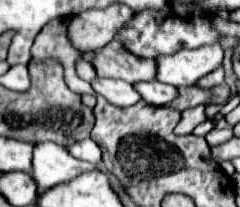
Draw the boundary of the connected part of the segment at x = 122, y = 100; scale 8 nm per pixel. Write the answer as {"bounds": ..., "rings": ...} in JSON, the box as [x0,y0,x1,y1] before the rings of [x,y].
{"bounds":[90,79,138,107],"rings":[[[94,79],[94,83],[90,83],[92,89],[102,95],[106,101],[110,101],[112,105],[118,107],[128,107],[134,105],[138,101],[138,93],[134,91],[134,87],[126,81],[114,81],[114,79]]]}

